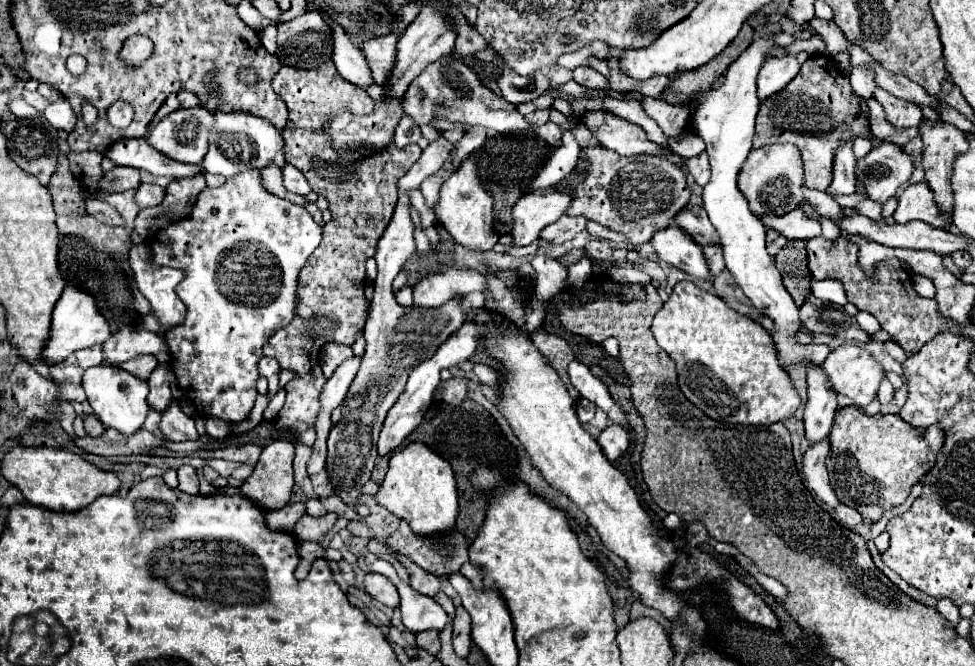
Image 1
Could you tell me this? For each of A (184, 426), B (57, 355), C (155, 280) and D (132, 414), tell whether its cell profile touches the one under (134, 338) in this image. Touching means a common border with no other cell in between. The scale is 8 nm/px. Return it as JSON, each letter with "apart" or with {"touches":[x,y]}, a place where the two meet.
{"A":"apart","B":{"touches":[106,339]},"C":{"touches":[150,331]},"D":{"touches":[109,364]}}

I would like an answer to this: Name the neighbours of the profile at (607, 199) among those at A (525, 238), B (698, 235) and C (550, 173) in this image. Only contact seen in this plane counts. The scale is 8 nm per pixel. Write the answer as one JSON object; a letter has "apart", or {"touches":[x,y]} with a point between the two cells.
{"A":{"touches":[569,202]},"B":{"touches":[678,213]},"C":{"touches":[577,159]}}

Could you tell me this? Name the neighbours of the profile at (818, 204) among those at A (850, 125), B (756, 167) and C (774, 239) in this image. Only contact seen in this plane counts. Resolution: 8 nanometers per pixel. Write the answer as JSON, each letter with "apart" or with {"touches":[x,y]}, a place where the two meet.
{"A":{"touches":[814,189]},"B":{"touches":[802,194]},"C":"apart"}

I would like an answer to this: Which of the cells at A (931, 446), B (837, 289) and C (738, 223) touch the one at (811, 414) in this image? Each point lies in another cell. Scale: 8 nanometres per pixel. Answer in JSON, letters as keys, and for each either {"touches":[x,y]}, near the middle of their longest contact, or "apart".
{"A":{"touches":[833,423]},"B":"apart","C":{"touches":[814,364]}}

